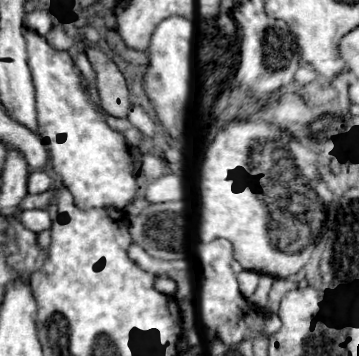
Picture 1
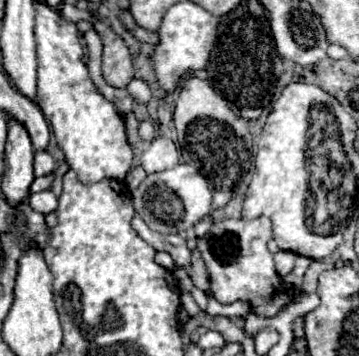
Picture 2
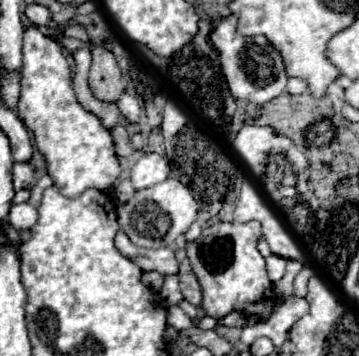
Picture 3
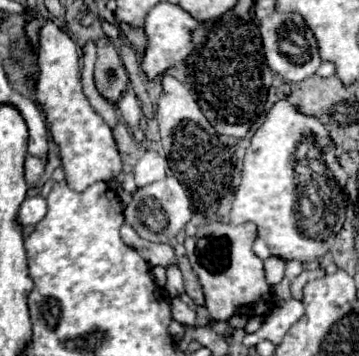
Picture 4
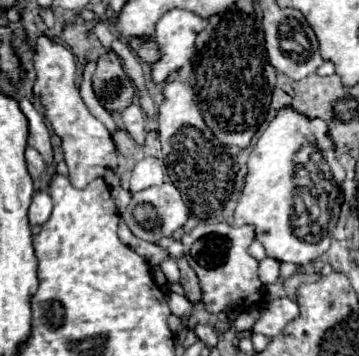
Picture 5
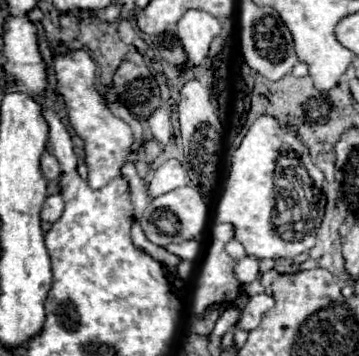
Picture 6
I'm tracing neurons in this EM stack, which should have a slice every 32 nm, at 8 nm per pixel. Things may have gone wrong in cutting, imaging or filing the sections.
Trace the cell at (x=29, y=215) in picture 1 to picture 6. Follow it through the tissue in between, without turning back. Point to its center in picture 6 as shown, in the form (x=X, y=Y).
(x=52, y=210)

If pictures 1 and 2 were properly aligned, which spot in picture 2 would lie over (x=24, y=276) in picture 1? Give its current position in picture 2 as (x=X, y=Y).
(x=37, y=252)

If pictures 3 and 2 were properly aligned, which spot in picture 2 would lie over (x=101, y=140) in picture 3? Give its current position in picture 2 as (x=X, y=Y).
(x=112, y=128)

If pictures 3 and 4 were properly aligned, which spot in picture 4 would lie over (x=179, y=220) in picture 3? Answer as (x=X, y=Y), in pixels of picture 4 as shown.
(x=178, y=217)

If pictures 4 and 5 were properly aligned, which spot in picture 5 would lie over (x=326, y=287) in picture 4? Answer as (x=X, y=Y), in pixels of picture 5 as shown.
(x=324, y=291)

